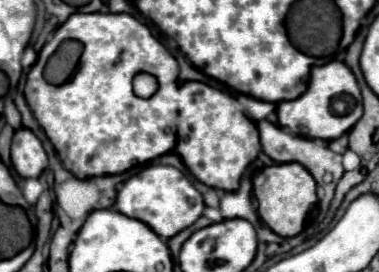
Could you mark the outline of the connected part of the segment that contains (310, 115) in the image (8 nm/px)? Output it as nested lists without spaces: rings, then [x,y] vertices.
[[[330,61],[326,65],[312,67],[306,93],[294,101],[280,101],[276,111],[280,127],[288,129],[290,133],[308,139],[332,141],[348,133],[362,117],[362,95],[356,77],[348,69],[348,65],[342,61]]]

